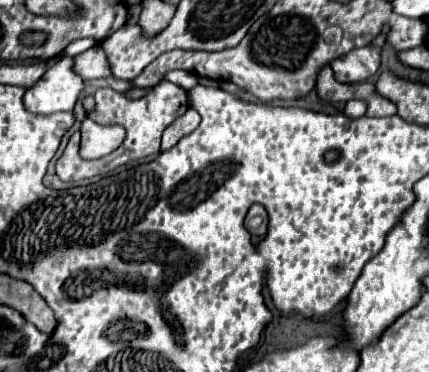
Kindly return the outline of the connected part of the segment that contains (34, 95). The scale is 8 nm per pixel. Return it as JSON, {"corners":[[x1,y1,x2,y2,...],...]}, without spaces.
{"corners":[[71,57,53,65,31,89,25,91,23,103,29,113,51,115,73,111,73,105,83,89,83,79,71,71]]}

